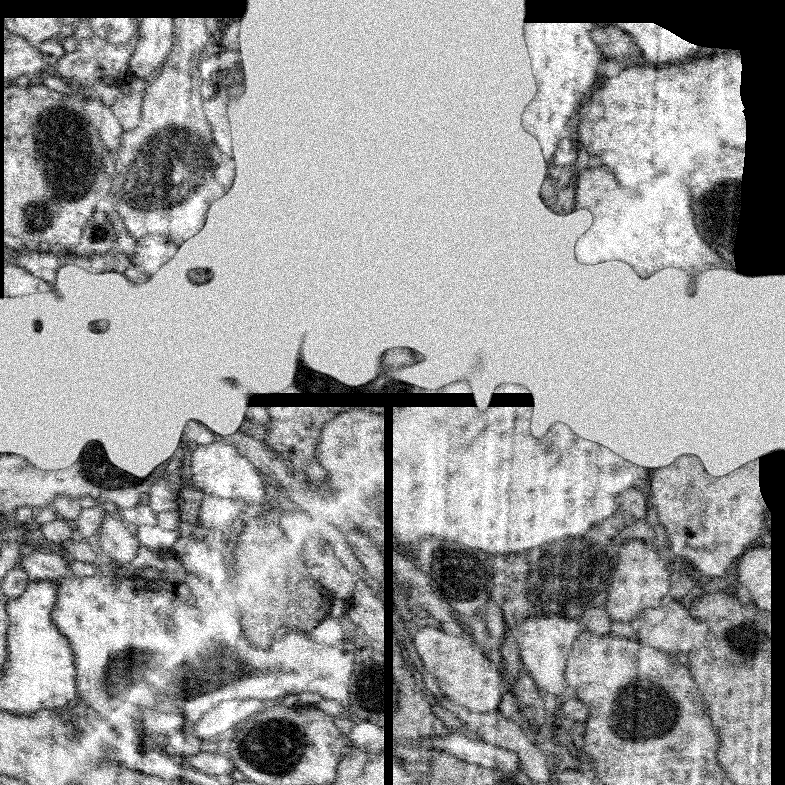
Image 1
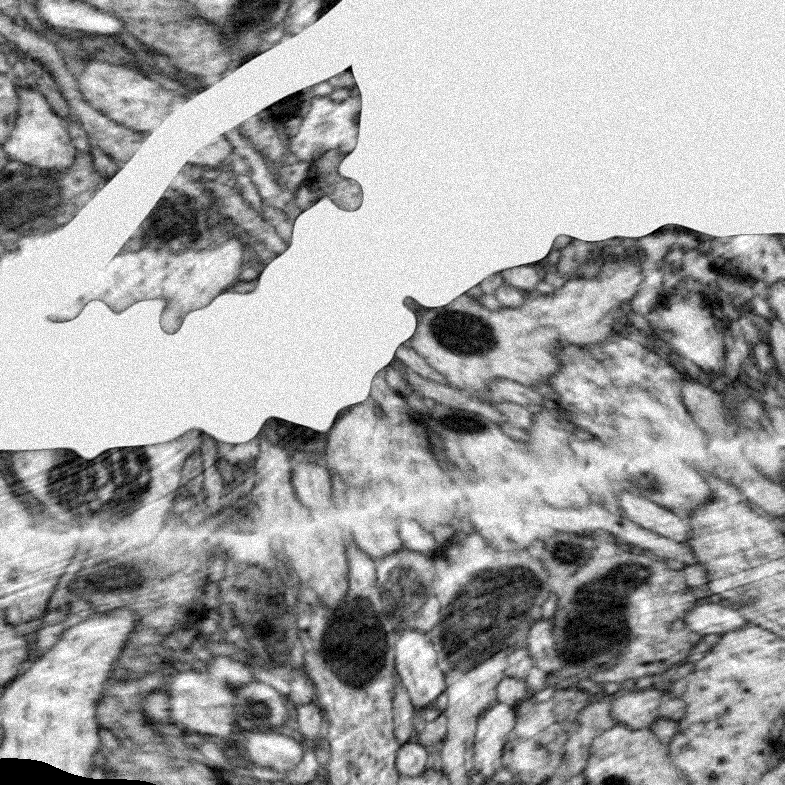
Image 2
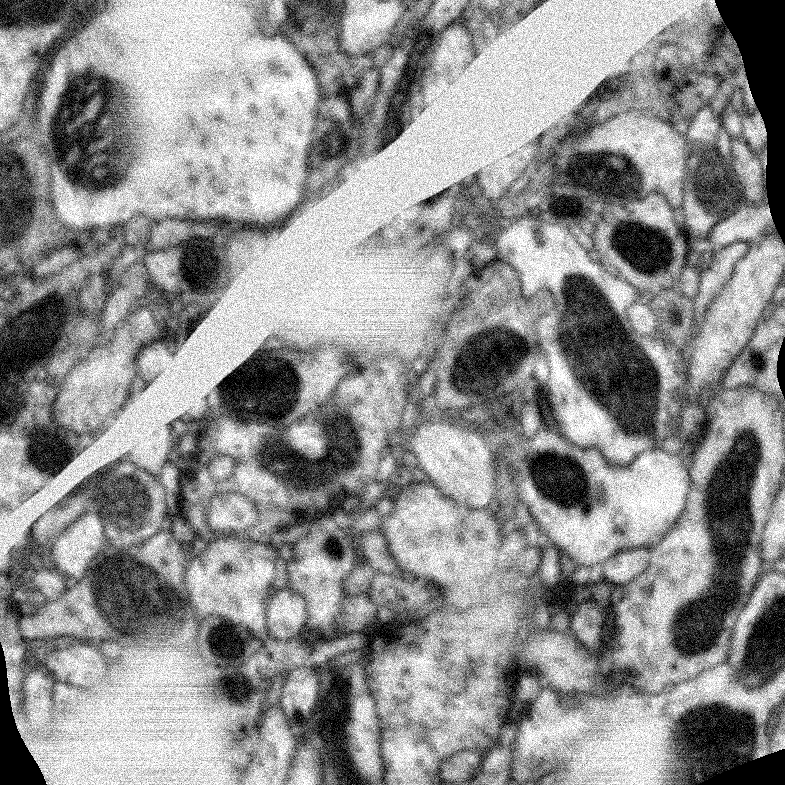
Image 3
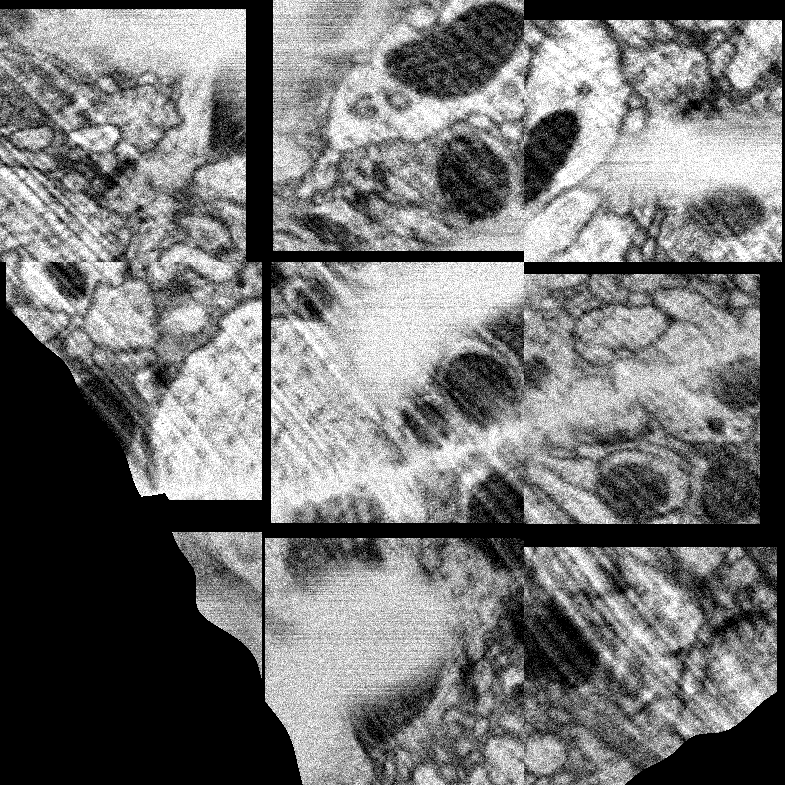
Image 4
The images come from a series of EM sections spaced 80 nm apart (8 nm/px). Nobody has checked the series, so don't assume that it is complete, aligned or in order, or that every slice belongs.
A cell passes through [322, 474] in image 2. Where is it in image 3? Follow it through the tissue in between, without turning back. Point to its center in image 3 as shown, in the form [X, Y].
[156, 364]

